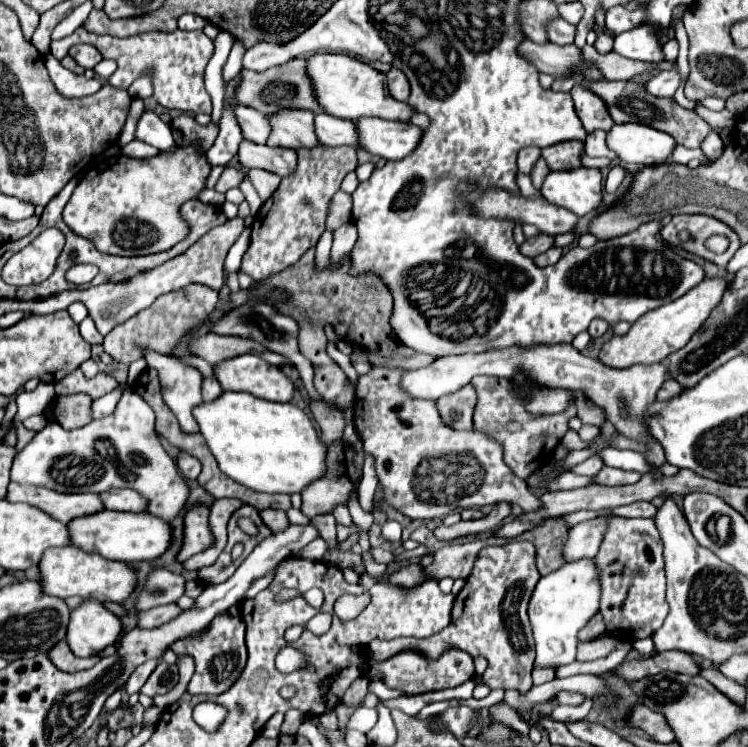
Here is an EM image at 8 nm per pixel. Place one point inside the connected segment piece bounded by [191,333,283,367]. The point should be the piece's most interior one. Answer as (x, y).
(214, 348)

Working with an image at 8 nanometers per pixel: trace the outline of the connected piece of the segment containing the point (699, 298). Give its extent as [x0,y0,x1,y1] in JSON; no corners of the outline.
[599,277,725,369]

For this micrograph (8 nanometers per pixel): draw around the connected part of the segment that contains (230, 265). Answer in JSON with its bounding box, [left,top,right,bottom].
[224,230,251,272]

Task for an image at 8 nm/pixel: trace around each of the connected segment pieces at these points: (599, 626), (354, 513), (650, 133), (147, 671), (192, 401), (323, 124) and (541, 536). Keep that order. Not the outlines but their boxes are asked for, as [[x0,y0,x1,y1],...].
[[579,613,607,643],[349,495,373,533],[607,123,677,165],[125,659,159,695],[145,351,203,432],[315,113,361,149],[515,517,569,575]]

